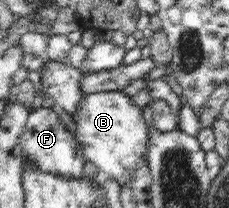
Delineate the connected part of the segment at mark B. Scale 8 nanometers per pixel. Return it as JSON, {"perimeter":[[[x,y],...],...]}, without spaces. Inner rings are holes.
{"perimeter":[[[123,91],[86,95],[77,116],[75,137],[84,146],[85,159],[92,162],[102,177],[108,177],[122,188],[130,186],[142,162],[149,161],[148,124],[142,109]]]}

